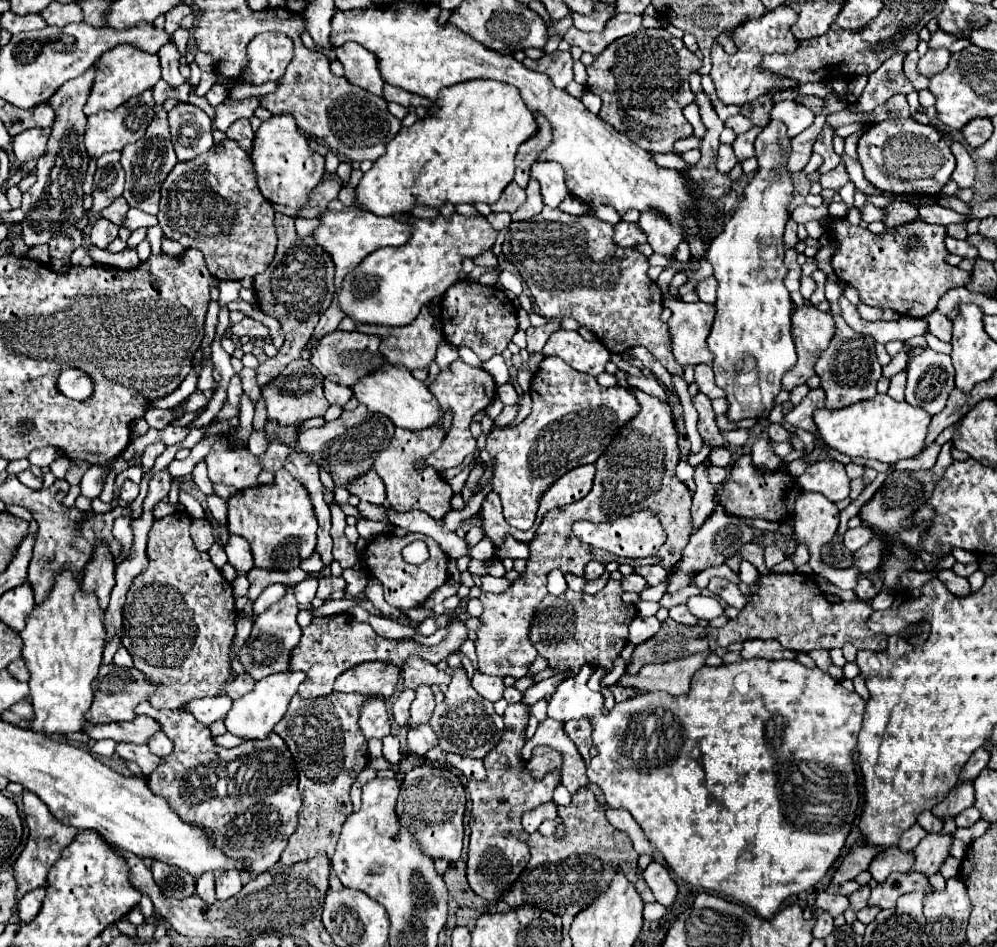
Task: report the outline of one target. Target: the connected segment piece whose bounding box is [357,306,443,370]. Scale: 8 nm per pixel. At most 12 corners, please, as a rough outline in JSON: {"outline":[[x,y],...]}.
{"outline":[[421,308],[407,326],[357,326],[383,338],[393,366],[425,370],[443,334]]}

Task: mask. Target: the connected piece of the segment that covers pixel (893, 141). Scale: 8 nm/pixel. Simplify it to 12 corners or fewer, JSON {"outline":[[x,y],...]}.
{"outline":[[915,118],[859,140],[867,182],[935,196],[951,180],[949,140]]}

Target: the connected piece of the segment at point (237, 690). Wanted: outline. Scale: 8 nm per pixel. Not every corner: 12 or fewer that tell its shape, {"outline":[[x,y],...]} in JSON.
{"outline":[[249,674],[237,676],[231,684],[233,700],[241,698],[249,690],[253,690],[255,680]]}

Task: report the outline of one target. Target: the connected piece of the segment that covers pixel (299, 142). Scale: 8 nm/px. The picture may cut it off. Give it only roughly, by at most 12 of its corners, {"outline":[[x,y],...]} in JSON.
{"outline":[[289,114],[255,134],[263,196],[295,210],[323,182],[325,158]]}

